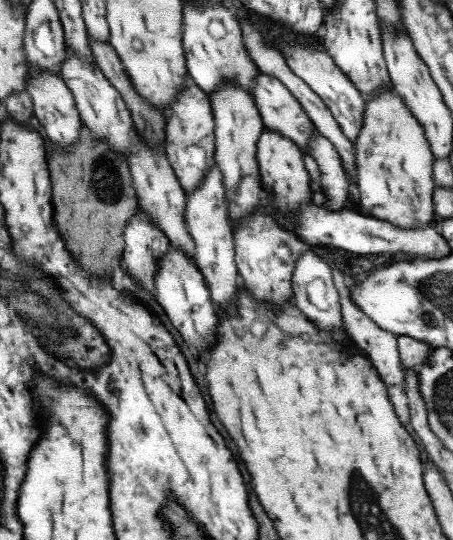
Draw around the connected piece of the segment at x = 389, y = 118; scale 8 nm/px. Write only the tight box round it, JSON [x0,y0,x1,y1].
[353,88,435,228]

